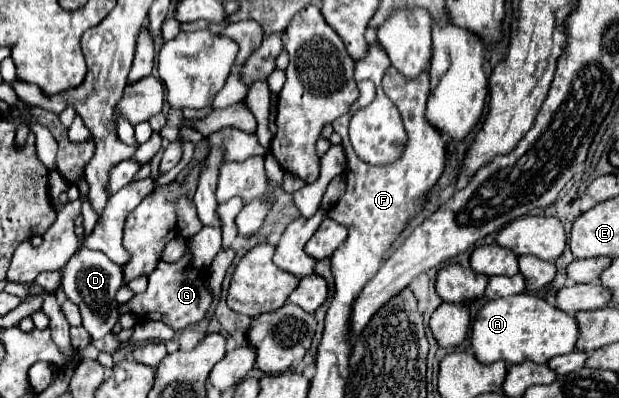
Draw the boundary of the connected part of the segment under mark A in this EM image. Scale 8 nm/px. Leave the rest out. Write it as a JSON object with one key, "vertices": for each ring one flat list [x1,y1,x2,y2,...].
{"vertices":[[519,293,505,299,487,301,471,327,471,349,479,363,505,361,507,365,521,363,525,359,533,363,547,363,549,359,571,353,575,349,579,329,575,317,547,305,543,299,527,293]]}

